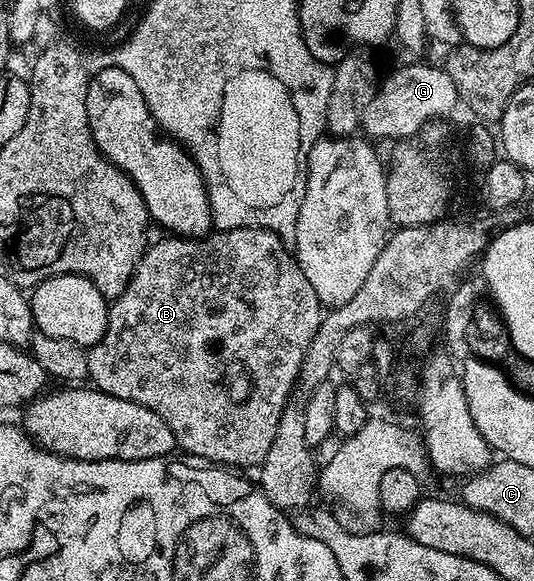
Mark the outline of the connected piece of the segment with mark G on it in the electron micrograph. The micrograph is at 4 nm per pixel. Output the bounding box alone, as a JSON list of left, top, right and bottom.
[359,65,460,143]

